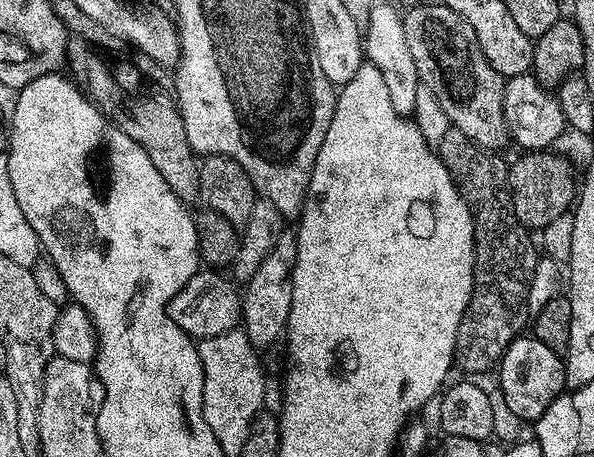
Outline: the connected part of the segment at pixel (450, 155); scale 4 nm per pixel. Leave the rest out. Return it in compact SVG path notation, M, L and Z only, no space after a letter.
M448 126L445 130L445 136L441 138L441 142L437 145L437 151L441 162L449 170L449 174L453 178L453 182L457 186L457 190L461 194L461 198L465 202L465 206L469 206L469 214L473 218L473 238L475 239L475 269L473 270L473 290L471 291L471 297L467 303L467 309L463 311L463 317L461 322L457 326L457 338L455 339L455 360L461 367L467 371L467 374L474 374L477 372L491 372L492 369L498 365L499 361L503 359L503 352L507 347L514 342L516 336L520 335L524 331L523 323L528 323L529 309L526 305L527 291L531 288L533 282L533 274L535 273L535 267L539 265L541 256L537 251L536 241L531 241L532 233L528 229L524 228L522 222L517 218L517 214L513 210L513 202L511 201L511 187L507 181L507 170L509 167L508 161L502 160L502 155L496 154L494 151L486 148L478 148L465 134L461 134L461 130Z

